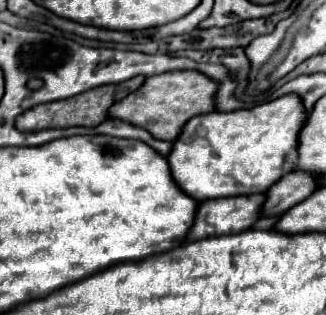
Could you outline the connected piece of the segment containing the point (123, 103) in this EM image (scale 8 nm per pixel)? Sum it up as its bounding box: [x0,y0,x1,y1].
[109,70,217,142]

